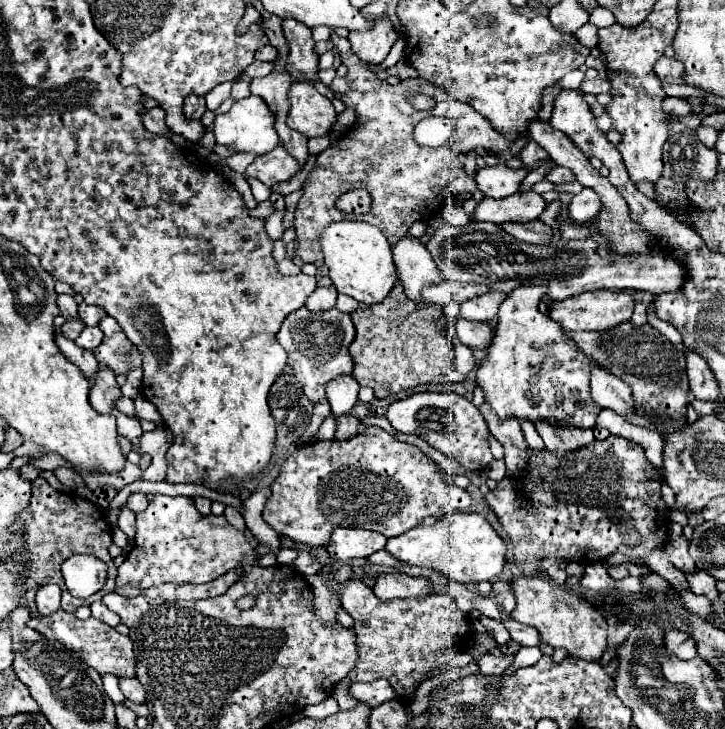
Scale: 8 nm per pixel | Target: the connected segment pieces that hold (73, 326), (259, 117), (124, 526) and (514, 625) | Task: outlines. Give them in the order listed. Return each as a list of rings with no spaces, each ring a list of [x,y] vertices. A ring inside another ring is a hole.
[[[67,319],[63,323],[63,327],[61,327],[61,333],[67,335],[67,339],[75,341],[79,337],[79,331],[83,331],[83,327],[85,327],[85,323],[81,319],[75,319],[75,321],[73,319]]]
[[[249,95],[241,101],[235,101],[227,113],[215,117],[213,135],[219,145],[231,145],[233,151],[253,151],[257,155],[263,155],[279,145],[279,137],[273,125],[275,125],[275,113],[263,103],[263,99]]]
[[[123,507],[117,515],[117,527],[127,533],[127,537],[135,537],[135,513]]]
[[[509,617],[509,619],[501,621],[501,623],[511,633],[511,639],[517,641],[519,645],[523,645],[523,647],[535,647],[535,645],[539,645],[539,635],[537,635],[537,631],[533,627],[523,625],[523,623],[515,621],[513,617]]]

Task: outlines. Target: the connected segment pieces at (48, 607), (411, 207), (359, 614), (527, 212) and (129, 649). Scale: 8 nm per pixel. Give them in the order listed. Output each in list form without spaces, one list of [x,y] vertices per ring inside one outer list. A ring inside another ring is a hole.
[[[43,585],[37,589],[37,609],[41,615],[51,615],[59,609],[59,601],[61,601],[61,589],[57,585]]]
[[[331,31],[331,39],[335,41],[337,51],[341,53],[341,61],[347,67],[347,79],[351,81],[349,93],[341,97],[341,101],[347,107],[353,107],[357,111],[357,117],[361,123],[349,131],[337,147],[331,147],[317,155],[317,161],[303,185],[303,197],[299,199],[299,205],[295,209],[295,231],[299,249],[295,253],[297,259],[303,263],[315,263],[323,259],[319,235],[323,227],[335,223],[335,221],[367,221],[383,231],[387,241],[393,245],[403,235],[407,235],[411,223],[423,221],[435,217],[449,201],[449,197],[461,195],[461,193],[473,193],[477,189],[475,177],[467,177],[463,167],[457,165],[459,153],[471,153],[477,147],[492,151],[498,161],[507,161],[516,156],[527,143],[527,135],[519,137],[517,141],[509,141],[503,135],[499,135],[491,123],[479,115],[475,109],[467,107],[467,103],[459,103],[457,99],[451,99],[443,89],[435,87],[433,83],[417,77],[409,81],[401,81],[399,85],[389,85],[387,81],[377,79],[369,69],[367,63],[357,59],[353,53],[347,38],[337,37],[335,31]],[[405,93],[427,93],[437,103],[431,111],[415,111],[407,99]],[[427,115],[461,115],[461,131],[457,131],[451,139],[451,143],[445,143],[437,149],[421,147],[413,139],[415,125],[427,117]],[[351,189],[367,189],[373,197],[371,211],[367,215],[345,215],[335,209],[335,201],[351,191]]]
[[[349,579],[343,587],[335,587],[335,591],[339,591],[341,605],[353,617],[357,633],[359,659],[347,675],[349,683],[375,681],[383,677],[391,683],[399,699],[411,701],[421,681],[431,679],[433,671],[449,665],[457,653],[471,645],[473,623],[447,593],[381,601],[361,579]]]
[[[517,191],[515,195],[503,199],[487,199],[483,197],[477,203],[473,213],[475,221],[491,221],[491,223],[527,223],[535,221],[545,209],[545,201],[535,191]]]
[[[57,615],[51,617],[31,617],[29,627],[45,635],[47,639],[55,639],[67,649],[75,651],[89,667],[97,669],[99,673],[113,673],[117,677],[135,677],[135,655],[133,655],[133,643],[129,637],[119,635],[115,629],[111,629],[105,623],[65,623],[59,621]]]

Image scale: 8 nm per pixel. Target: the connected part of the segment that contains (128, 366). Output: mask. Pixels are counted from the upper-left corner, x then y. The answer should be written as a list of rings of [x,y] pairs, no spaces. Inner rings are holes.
[[[103,317],[99,321],[99,329],[103,331],[103,343],[93,351],[95,359],[111,369],[115,375],[129,375],[133,369],[139,369],[143,363],[143,355],[139,347],[135,347],[117,321],[113,317]]]

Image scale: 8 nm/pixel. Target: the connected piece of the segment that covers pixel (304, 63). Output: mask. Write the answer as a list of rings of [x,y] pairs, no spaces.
[[[285,19],[283,21],[285,39],[291,51],[291,57],[287,57],[287,71],[293,75],[295,81],[319,81],[319,55],[315,53],[315,41],[311,37],[311,29],[307,29],[303,23]]]

